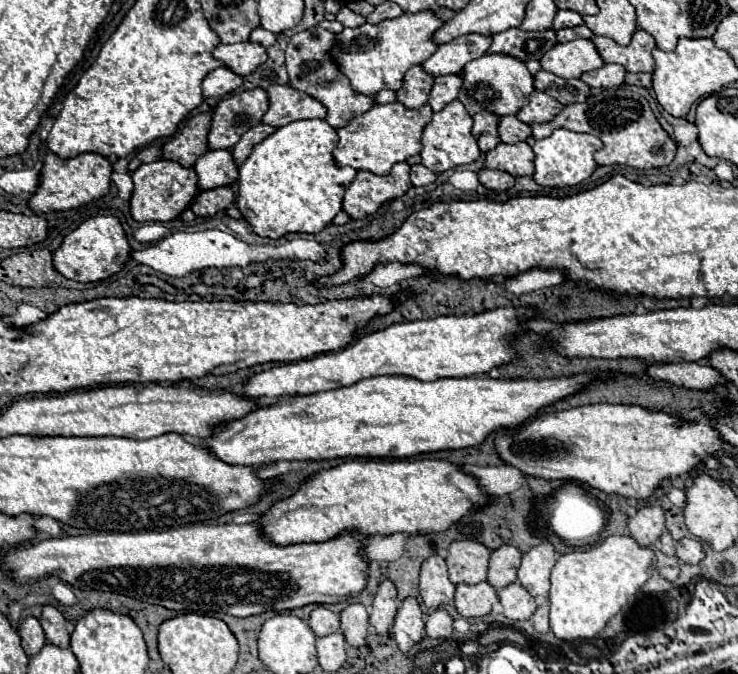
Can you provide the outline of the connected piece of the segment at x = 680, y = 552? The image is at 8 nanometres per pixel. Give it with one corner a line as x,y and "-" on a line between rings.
682,538
676,544
676,556
682,562
694,566
694,564
698,564
704,558
704,550
702,550
702,544
696,538

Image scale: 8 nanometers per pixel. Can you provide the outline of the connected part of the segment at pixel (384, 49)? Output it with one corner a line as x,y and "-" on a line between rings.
424,10
416,14
402,14
392,20
382,20
378,24
362,24
358,28
344,28
336,34
336,44
330,56
338,64
340,72
348,76
352,90
358,94
372,96
380,90
398,90
404,72
416,64
422,64
438,48
430,38
444,22

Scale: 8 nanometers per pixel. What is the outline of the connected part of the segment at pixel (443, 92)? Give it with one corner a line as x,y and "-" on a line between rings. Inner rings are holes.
456,74
438,76
438,78
434,80
434,86
432,86
430,94
428,94
428,106
430,106
434,112
440,112
446,104
450,104
452,100
458,98
460,86
462,86
462,78
456,76

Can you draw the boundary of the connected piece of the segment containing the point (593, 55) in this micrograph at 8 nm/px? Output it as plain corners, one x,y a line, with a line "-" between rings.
584,38
556,44
540,58
540,64
542,70
552,72
560,78
580,78
584,72
604,66
596,46

